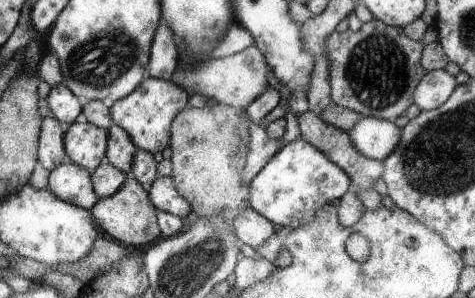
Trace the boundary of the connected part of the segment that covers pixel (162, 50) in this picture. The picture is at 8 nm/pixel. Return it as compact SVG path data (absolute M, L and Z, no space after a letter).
M163 21L156 29L149 58L150 61L146 65L146 77L172 80L178 65L179 53L174 41L174 33Z

